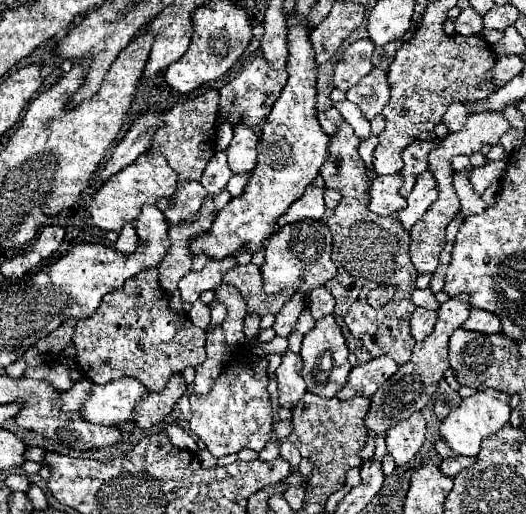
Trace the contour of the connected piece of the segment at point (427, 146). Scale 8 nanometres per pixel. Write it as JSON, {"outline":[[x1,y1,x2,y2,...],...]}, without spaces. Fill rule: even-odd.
{"outline":[[414,141,412,145,408,145,402,153,402,161,404,161,404,167,400,171,400,177,402,177,402,197,406,197,406,193,412,191,414,187,414,181,416,177,428,169,428,153,436,147,438,141]]}

